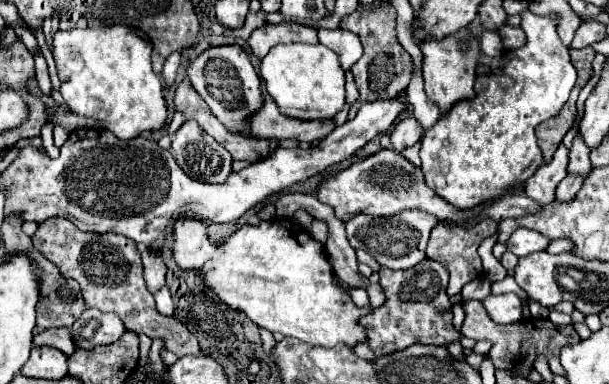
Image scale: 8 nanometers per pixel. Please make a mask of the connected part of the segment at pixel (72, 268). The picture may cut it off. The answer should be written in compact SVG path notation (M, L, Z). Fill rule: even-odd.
M55 217L39 225L37 233L33 235L33 247L41 251L51 263L55 263L65 277L71 277L81 283L87 307L117 313L125 323L125 329L133 333L145 333L151 339L161 337L167 351L175 353L177 357L201 355L195 335L175 317L163 317L155 309L153 295L145 287L141 255L135 247L135 241L117 233L83 233L69 219Z

